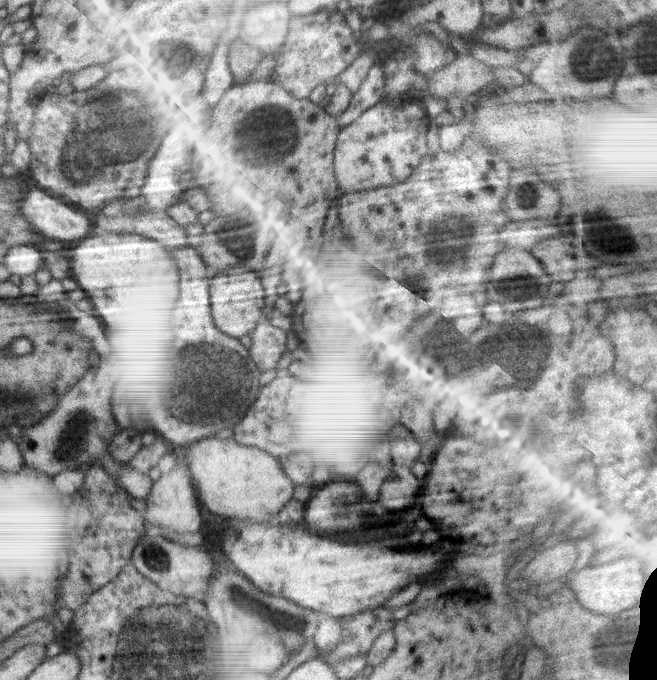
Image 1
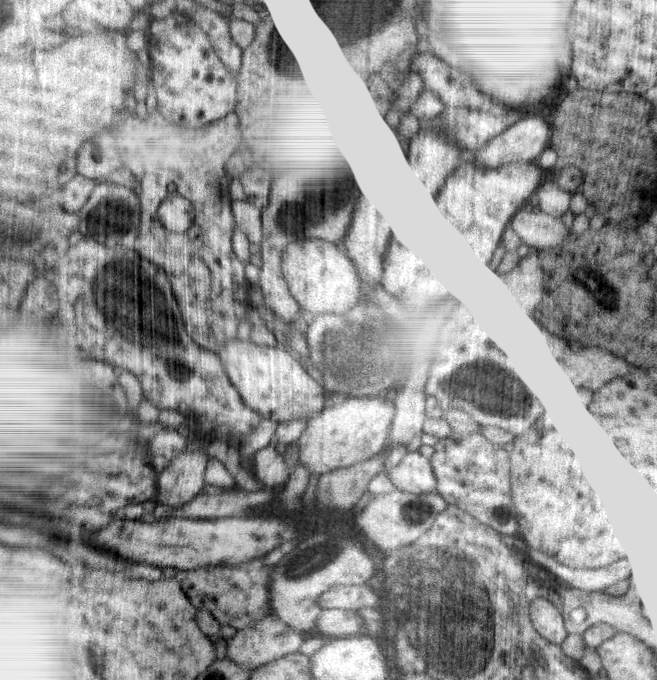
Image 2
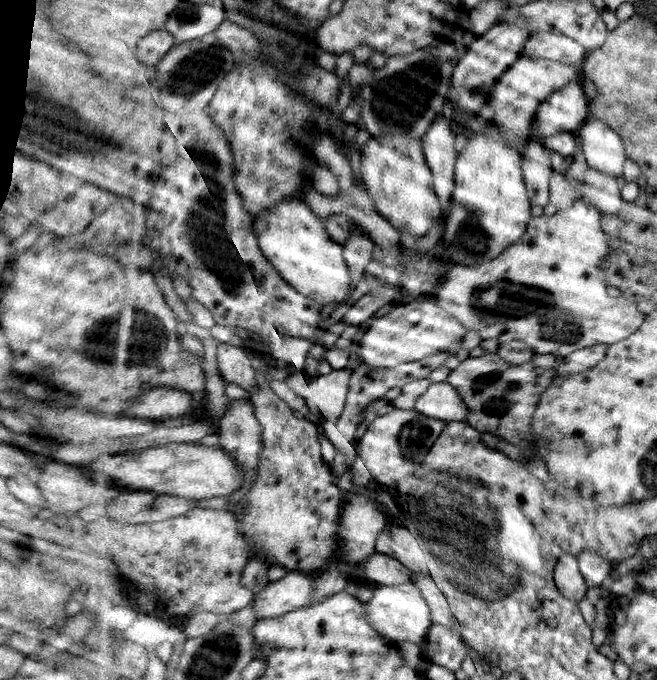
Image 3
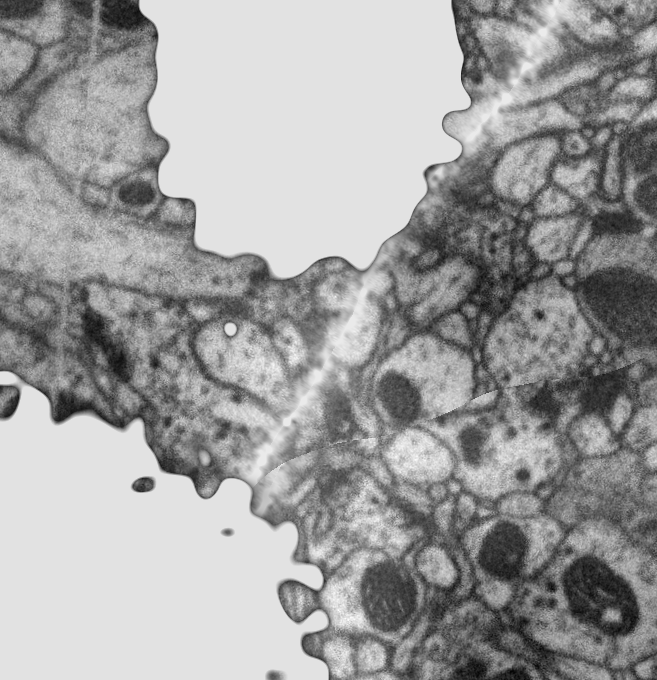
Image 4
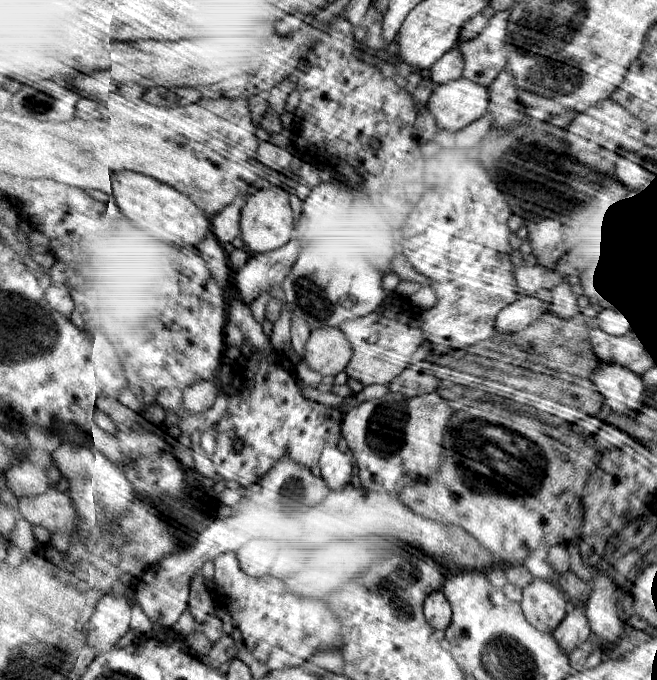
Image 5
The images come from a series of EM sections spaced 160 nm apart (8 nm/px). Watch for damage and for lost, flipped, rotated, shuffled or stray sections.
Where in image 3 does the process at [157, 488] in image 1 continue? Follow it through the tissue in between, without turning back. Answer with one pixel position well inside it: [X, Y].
[441, 402]

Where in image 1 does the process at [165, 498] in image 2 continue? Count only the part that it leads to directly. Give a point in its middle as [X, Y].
[401, 488]

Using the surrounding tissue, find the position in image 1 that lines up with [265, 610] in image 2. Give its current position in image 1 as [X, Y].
[310, 660]

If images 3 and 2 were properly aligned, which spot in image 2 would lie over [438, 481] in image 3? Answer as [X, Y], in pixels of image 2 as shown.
[434, 565]

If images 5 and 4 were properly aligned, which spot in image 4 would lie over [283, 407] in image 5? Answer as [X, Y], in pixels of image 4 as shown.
[378, 506]

